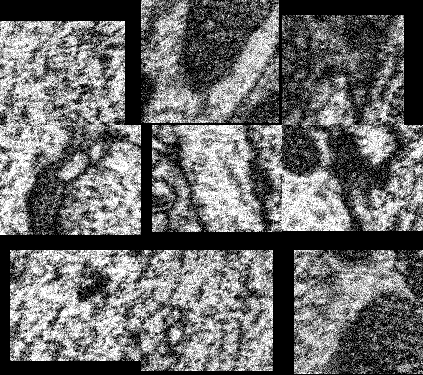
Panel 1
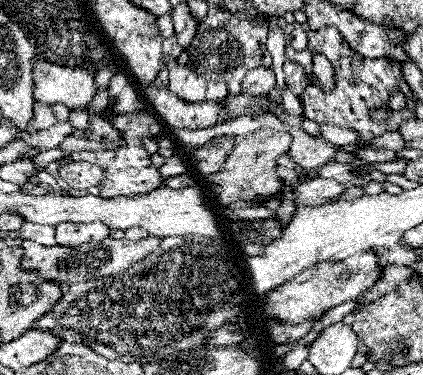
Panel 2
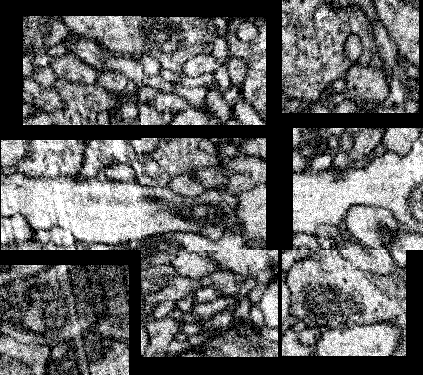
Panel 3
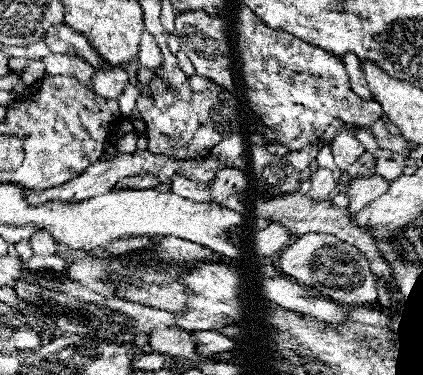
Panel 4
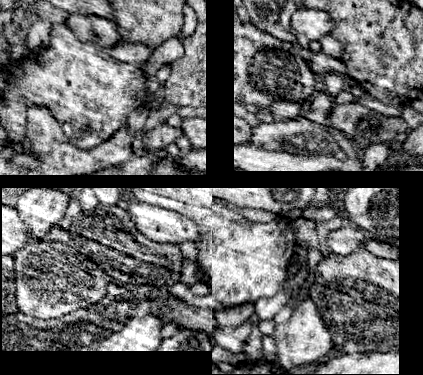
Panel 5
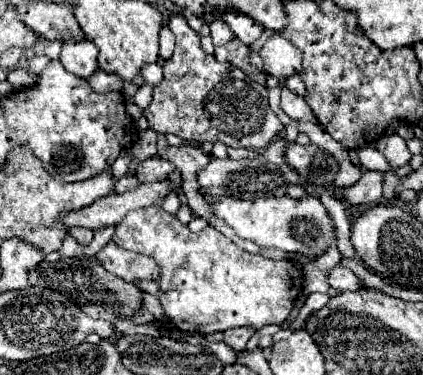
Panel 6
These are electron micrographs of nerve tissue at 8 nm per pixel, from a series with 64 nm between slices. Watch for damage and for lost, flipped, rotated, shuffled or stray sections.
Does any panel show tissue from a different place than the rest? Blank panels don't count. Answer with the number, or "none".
1

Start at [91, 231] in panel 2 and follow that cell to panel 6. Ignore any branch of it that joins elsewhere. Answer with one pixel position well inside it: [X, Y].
[18, 259]

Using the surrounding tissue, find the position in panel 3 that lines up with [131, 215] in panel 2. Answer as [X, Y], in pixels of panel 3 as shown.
[56, 213]

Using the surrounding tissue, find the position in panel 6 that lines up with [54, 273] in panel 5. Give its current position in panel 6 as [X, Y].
[32, 317]

